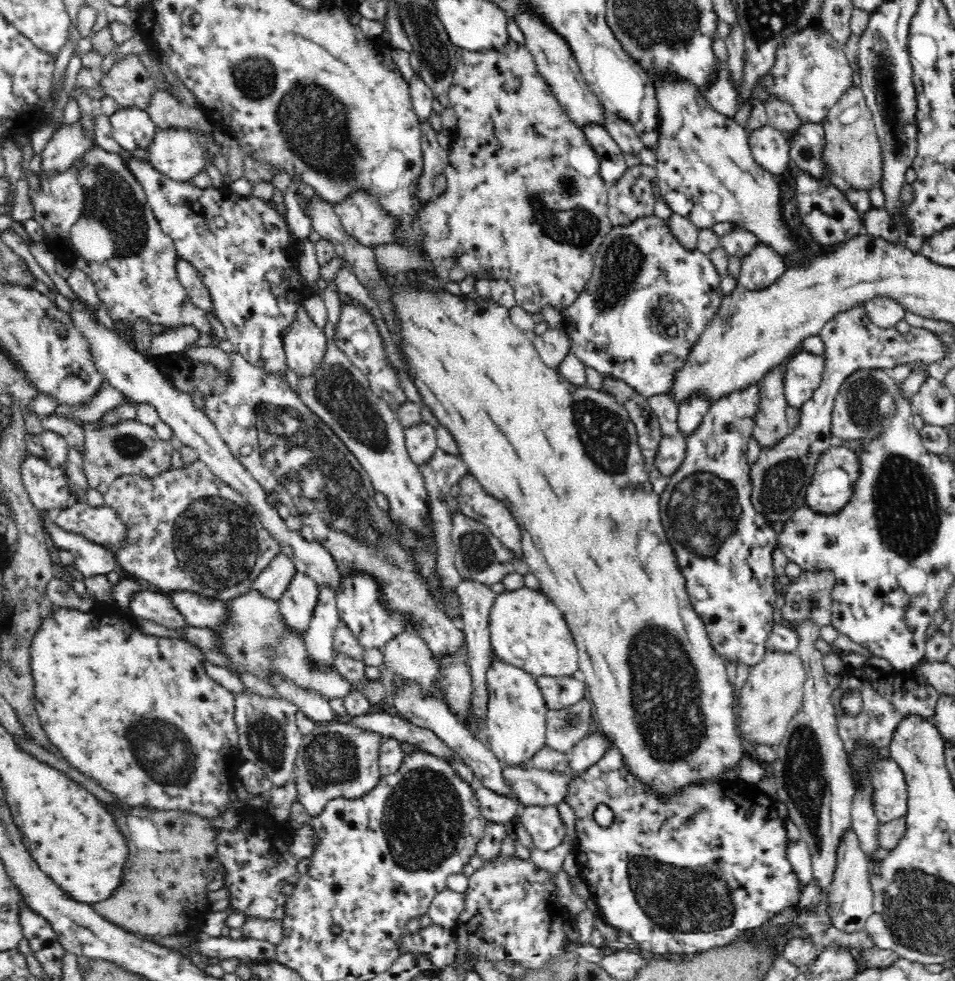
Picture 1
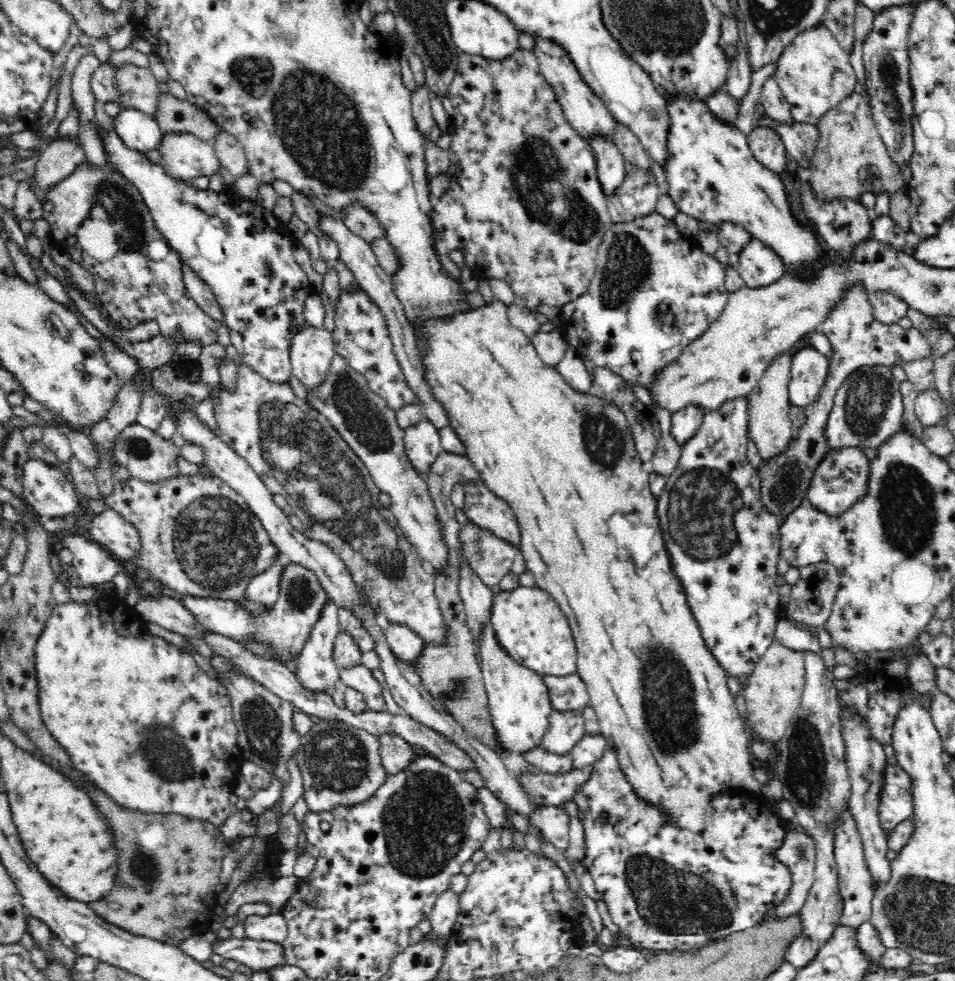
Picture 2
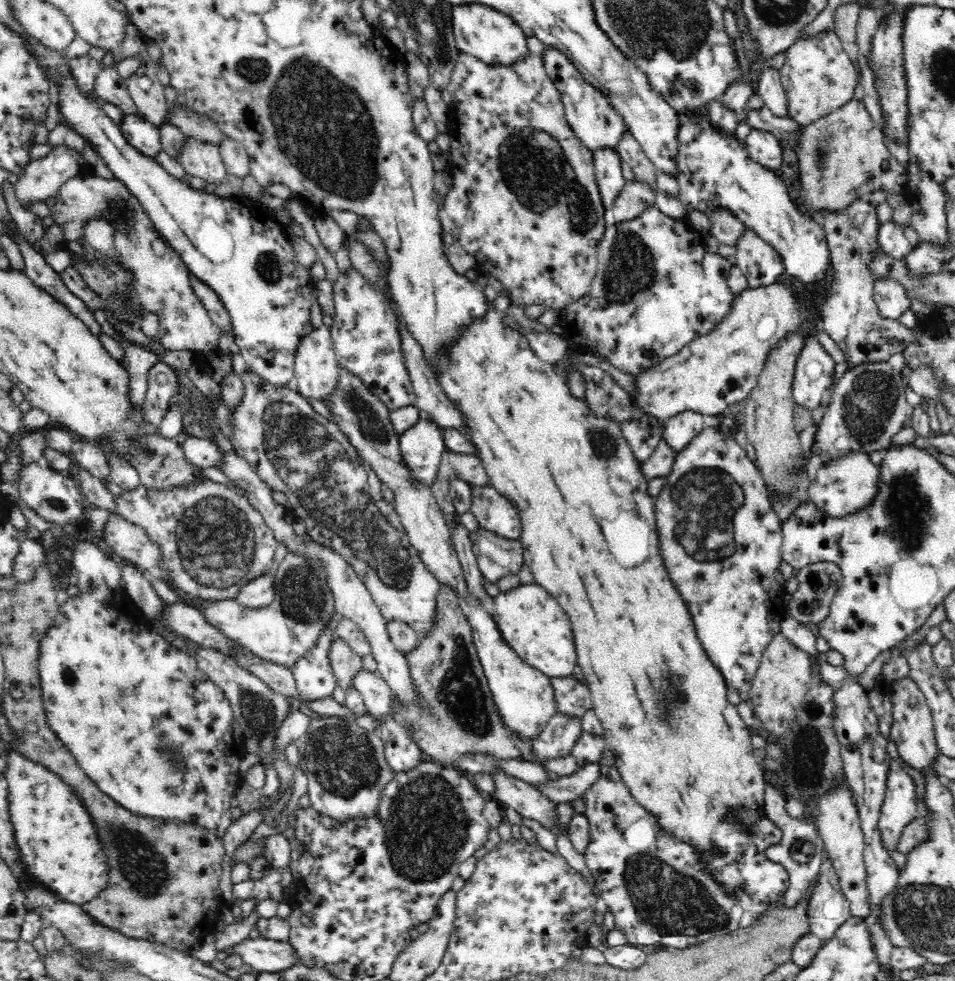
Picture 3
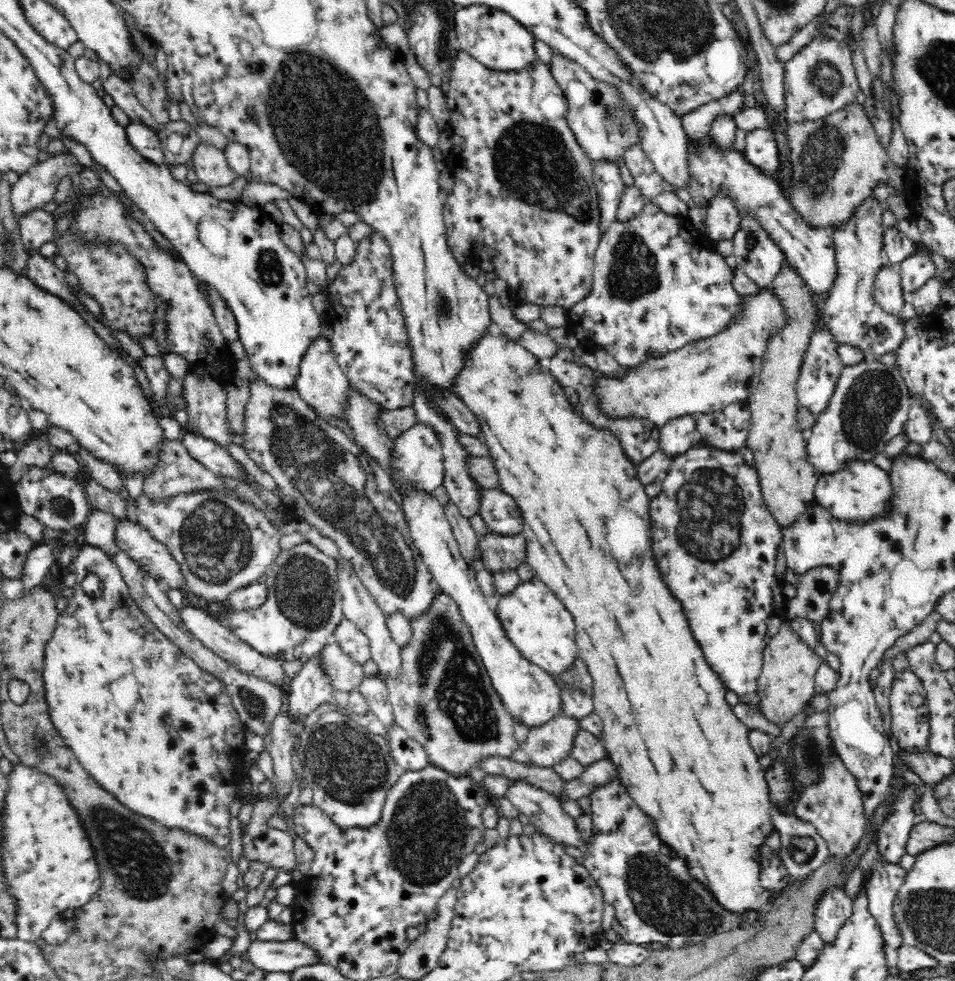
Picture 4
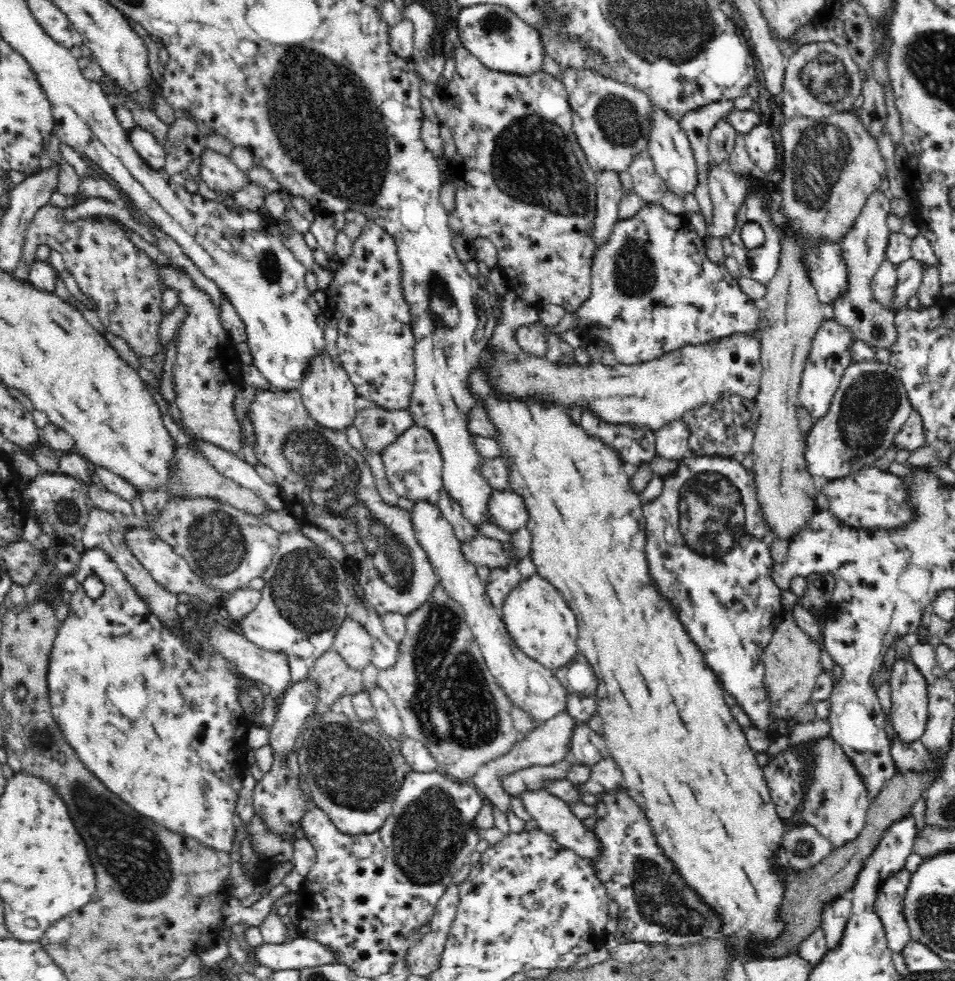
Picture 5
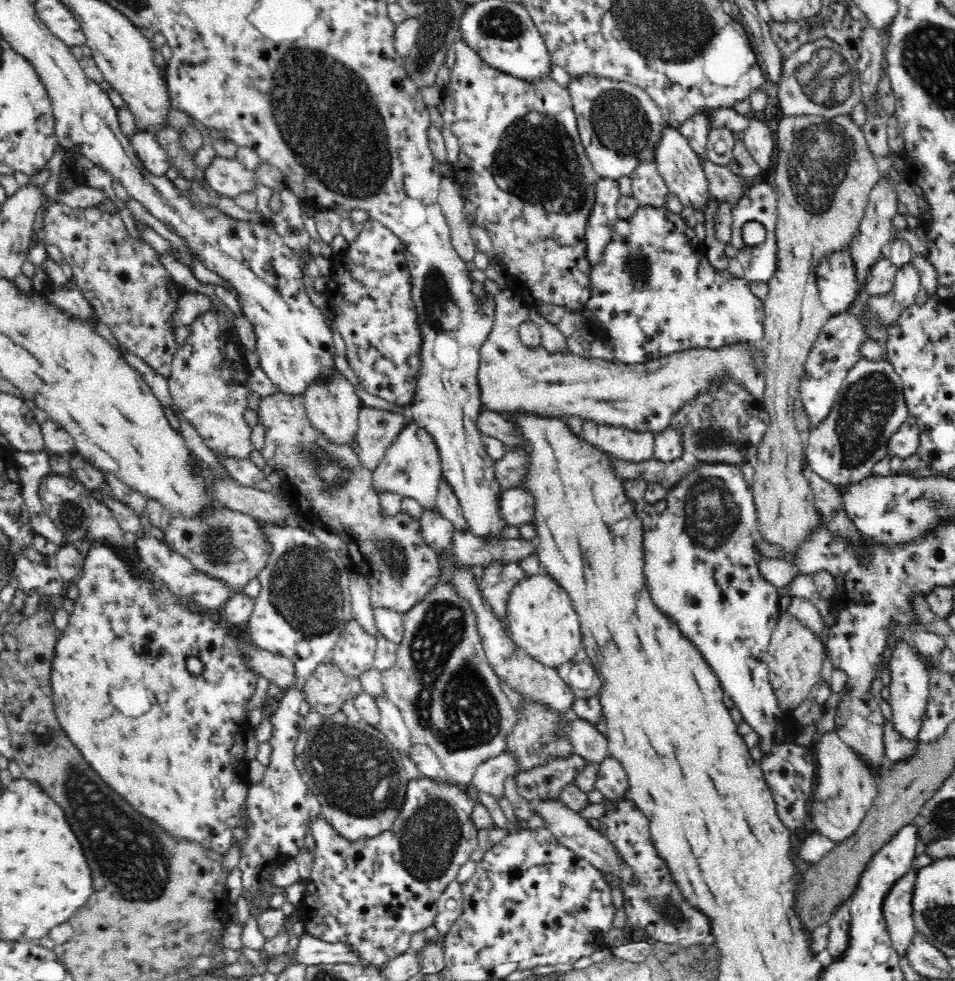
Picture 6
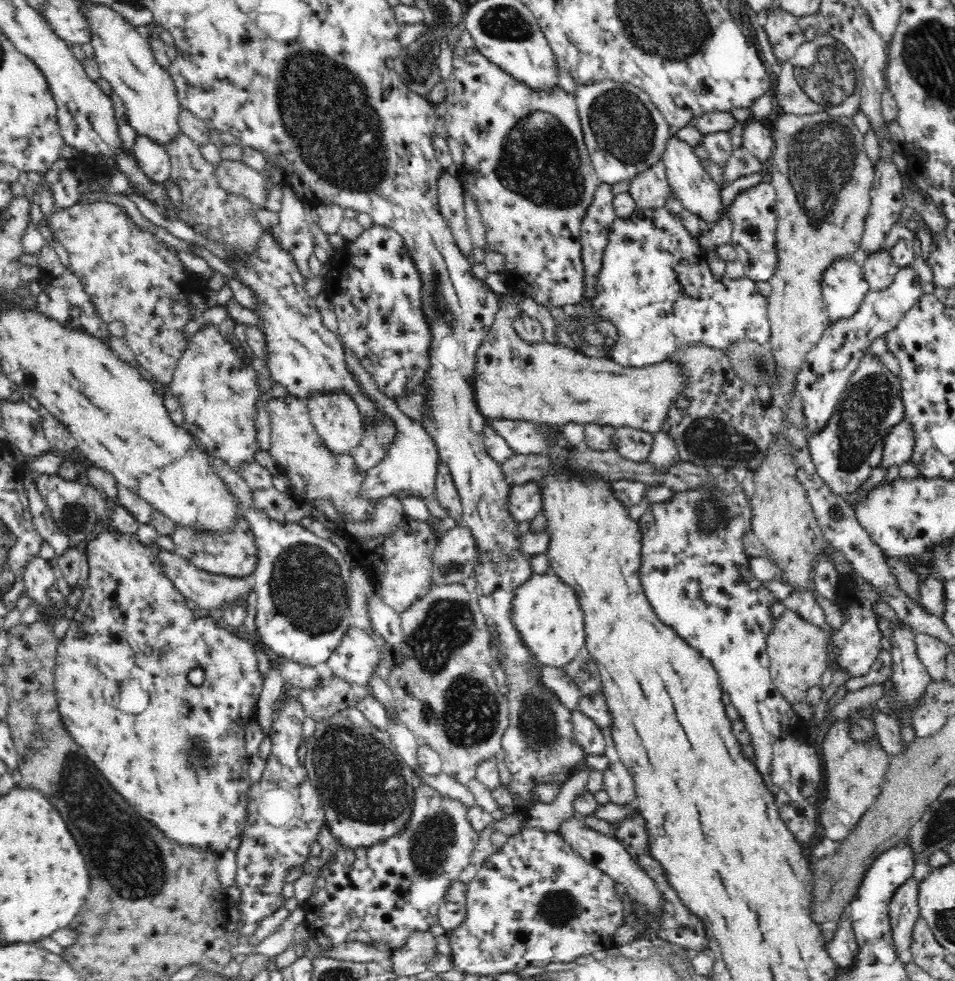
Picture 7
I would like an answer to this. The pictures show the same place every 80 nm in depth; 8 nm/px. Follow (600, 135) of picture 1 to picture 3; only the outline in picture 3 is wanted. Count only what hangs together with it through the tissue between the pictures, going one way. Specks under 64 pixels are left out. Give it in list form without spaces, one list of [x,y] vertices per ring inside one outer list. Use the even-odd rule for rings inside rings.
[[[600,150],[593,154],[593,171],[605,210],[605,223],[613,225],[615,223],[614,203],[626,182],[622,175],[621,159],[616,150]]]

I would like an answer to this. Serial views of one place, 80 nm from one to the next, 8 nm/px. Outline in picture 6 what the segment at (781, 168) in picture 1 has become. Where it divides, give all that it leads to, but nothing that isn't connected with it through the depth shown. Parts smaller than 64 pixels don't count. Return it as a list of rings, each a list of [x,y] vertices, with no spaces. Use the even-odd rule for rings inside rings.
[[[752,116],[749,128],[742,131],[739,136],[754,160],[766,171],[772,162],[774,146],[776,146],[775,134],[772,130],[760,118]]]

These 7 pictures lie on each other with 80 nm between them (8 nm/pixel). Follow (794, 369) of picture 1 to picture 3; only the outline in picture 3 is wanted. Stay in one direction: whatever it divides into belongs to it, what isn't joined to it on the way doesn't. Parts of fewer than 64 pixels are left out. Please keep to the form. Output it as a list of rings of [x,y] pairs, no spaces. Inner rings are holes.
[[[812,334],[796,364],[792,393],[797,404],[811,411],[824,409],[839,373],[839,365]]]

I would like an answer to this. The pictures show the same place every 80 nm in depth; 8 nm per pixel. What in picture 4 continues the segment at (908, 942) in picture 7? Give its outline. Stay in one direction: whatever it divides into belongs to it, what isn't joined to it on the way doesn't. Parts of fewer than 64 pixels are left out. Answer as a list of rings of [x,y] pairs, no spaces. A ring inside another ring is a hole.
[[[874,840],[862,860],[864,866],[874,871],[868,882],[868,909],[882,929],[885,944],[897,950],[903,944],[902,929],[896,921],[894,904],[908,871],[896,864],[882,864],[875,846]]]

